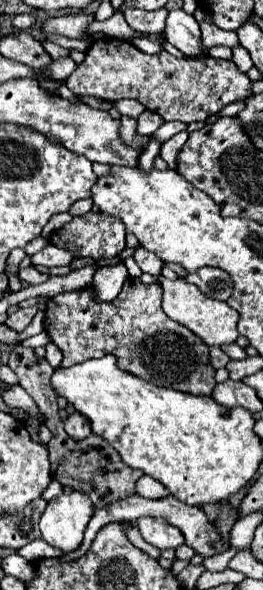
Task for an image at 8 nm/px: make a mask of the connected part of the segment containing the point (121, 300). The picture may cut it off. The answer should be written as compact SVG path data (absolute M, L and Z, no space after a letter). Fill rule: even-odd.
M129 277L125 281L121 293L113 301L99 301L95 297L95 291L91 287L85 287L79 291L61 293L57 297L51 297L47 301L43 325L45 325L45 331L49 333L51 341L63 351L63 361L61 361L63 367L87 361L91 357L101 357L101 355L113 353L119 357L119 365L125 371L129 371L141 379L147 379L159 387L171 387L171 389L191 393L191 395L211 395L217 381L215 381L215 369L209 361L209 347L197 335L193 335L189 329L171 321L165 315L165 311L161 307L161 297L163 297L163 291L157 283L145 285L141 279L133 279L133 277Z

